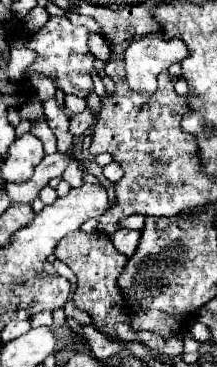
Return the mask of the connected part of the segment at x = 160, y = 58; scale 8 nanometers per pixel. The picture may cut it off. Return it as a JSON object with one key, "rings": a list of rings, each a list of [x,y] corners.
{"rings":[[[155,35],[135,39],[123,57],[127,67],[127,83],[133,91],[153,93],[157,91],[157,75],[185,57],[189,57],[189,49],[177,37],[167,41]]]}

